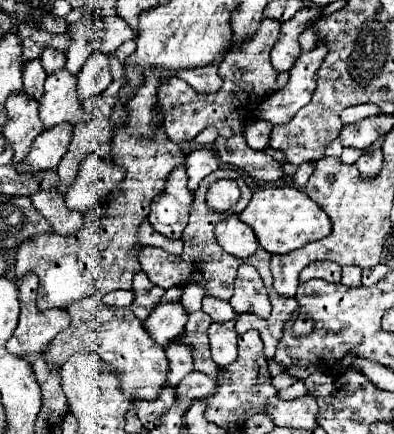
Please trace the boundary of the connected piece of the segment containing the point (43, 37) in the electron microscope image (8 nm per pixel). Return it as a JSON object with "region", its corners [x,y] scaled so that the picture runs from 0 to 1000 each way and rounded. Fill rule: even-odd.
{"region":[[[53,51],[53,55],[43,60],[43,78],[48,78],[53,97],[58,97],[58,129],[53,129],[58,143],[104,129],[104,120],[109,120],[114,106],[135,106],[135,111],[145,111],[145,115],[155,115],[155,120],[170,120],[170,111],[175,111],[175,101],[180,101],[180,92],[175,92],[170,78],[160,78],[160,83],[135,83],[135,78],[104,69],[99,60],[63,55],[63,51]]]}

